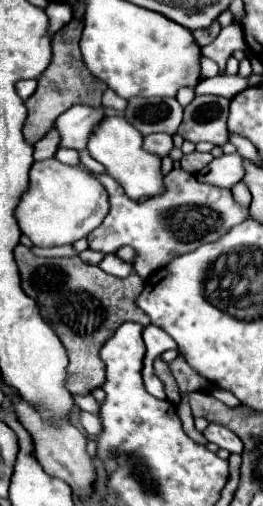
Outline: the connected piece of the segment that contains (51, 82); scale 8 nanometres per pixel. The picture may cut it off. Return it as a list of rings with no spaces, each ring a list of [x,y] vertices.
[[[70,20],[62,30],[58,30],[52,36],[52,62],[48,64],[44,74],[40,74],[34,96],[30,96],[24,102],[28,108],[28,116],[26,116],[22,132],[24,132],[24,140],[28,144],[34,144],[44,134],[48,134],[48,130],[52,130],[56,118],[62,112],[66,112],[70,106],[74,106],[74,104],[84,104],[84,106],[92,106],[92,108],[100,106],[100,96],[106,90],[106,84],[86,70],[82,56],[80,56],[80,48],[78,48],[80,34],[82,34],[82,22]]]

